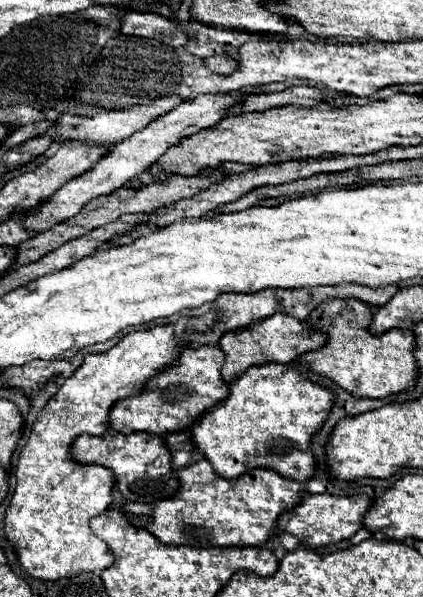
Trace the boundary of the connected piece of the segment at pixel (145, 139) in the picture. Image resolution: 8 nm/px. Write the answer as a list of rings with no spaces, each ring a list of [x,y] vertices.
[[[203,95],[203,97],[195,97],[193,101],[183,101],[183,105],[177,105],[173,111],[165,113],[163,117],[157,117],[155,121],[151,121],[151,125],[147,125],[145,129],[127,137],[127,141],[121,141],[119,145],[113,145],[111,151],[105,157],[101,157],[99,163],[91,171],[71,179],[67,185],[63,185],[59,191],[55,191],[53,197],[43,201],[41,211],[25,215],[23,225],[27,229],[33,229],[33,231],[41,233],[41,231],[47,231],[47,229],[55,227],[59,221],[75,217],[87,201],[91,201],[99,195],[113,193],[115,189],[127,185],[127,181],[131,181],[143,169],[153,165],[169,147],[179,145],[181,139],[185,139],[185,137],[189,137],[189,135],[193,135],[201,129],[217,125],[231,107],[241,105],[243,101],[245,101],[245,95]]]

